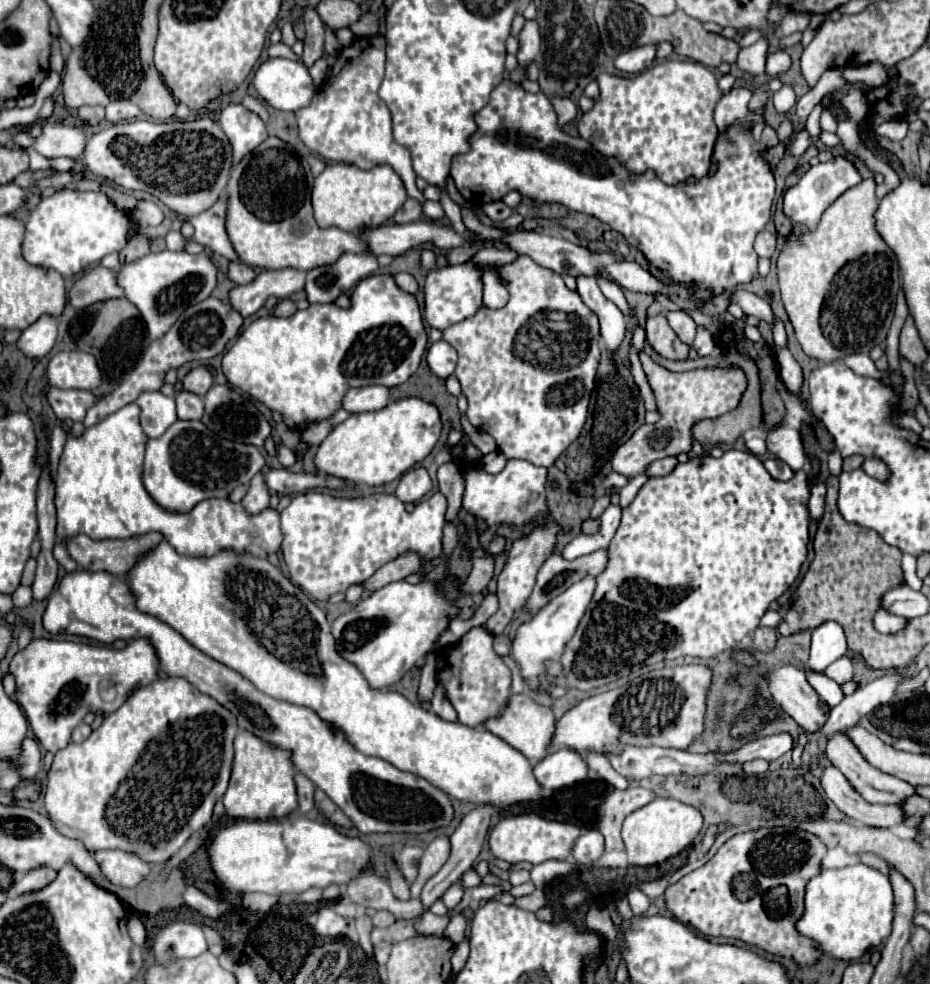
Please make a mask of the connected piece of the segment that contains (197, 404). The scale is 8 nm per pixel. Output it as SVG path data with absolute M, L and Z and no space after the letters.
M181 390L177 396L177 418L179 420L201 420L203 416L203 398L197 394L191 394L187 390Z

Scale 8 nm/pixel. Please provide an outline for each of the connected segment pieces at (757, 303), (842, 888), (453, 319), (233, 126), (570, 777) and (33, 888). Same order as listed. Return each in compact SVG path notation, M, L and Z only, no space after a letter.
M741 288L741 290L733 292L733 302L741 306L741 310L745 312L745 316L757 316L761 320L767 320L769 324L773 322L773 310L771 310L769 302L765 302L757 294L751 294L751 292L747 292L747 290Z
M845 866L839 870L821 870L809 880L805 892L805 912L797 920L799 934L819 942L825 956L833 960L859 960L867 950L879 946L891 934L893 890L889 878L865 866Z
M467 260L463 264L451 264L445 268L433 268L427 272L424 286L424 315L425 322L431 328L445 330L451 324L457 324L465 318L475 316L479 308L483 308L483 272L495 270L499 272L499 266L479 266L473 260Z
M231 102L221 108L219 116L219 124L233 146L233 164L267 138L265 122L243 104Z
M565 746L557 752L551 752L547 758L543 758L543 762L537 762L533 774L543 786L545 794L553 794L561 788L569 788L575 782L585 780L589 766L581 752Z
M31 870L27 872L21 880L17 880L11 888L11 896L21 896L21 894L29 894L29 892L39 892L41 888L45 888L47 884L51 884L55 880L57 872L55 870Z

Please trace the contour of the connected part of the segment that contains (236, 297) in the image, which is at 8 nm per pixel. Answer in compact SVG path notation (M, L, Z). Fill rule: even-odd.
M295 268L281 270L263 270L255 278L255 282L237 286L231 290L231 306L239 310L245 318L255 314L269 296L277 296L279 300L289 298L305 288L307 272Z

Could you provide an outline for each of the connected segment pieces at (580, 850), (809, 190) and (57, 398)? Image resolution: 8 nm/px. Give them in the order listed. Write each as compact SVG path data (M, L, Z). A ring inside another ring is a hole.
M589 830L587 834L579 836L573 846L573 858L579 864L593 864L603 854L603 836L597 830Z
M839 154L827 162L821 162L817 166L811 166L809 172L799 180L797 186L789 188L785 194L785 214L793 220L793 232L807 232L813 230L821 218L821 214L825 212L825 208L835 202L845 190L849 190L851 186L857 186L861 182L861 174L855 166L855 162L847 156L847 154Z
M49 386L45 396L57 418L71 418L73 422L81 422L87 408L91 408L95 402L95 396L87 390L61 390L55 386Z

